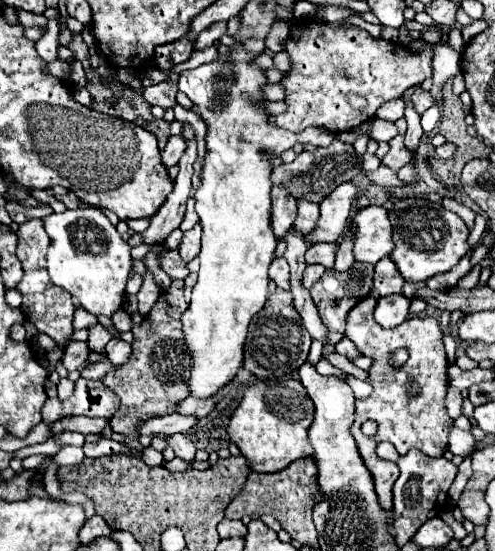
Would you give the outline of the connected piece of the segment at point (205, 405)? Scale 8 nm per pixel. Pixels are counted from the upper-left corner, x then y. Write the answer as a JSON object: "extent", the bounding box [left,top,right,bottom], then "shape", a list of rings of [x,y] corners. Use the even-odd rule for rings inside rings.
{"extent":[175,393,221,417],"shape":[[[221,393],[219,395],[213,395],[211,399],[195,399],[195,397],[187,397],[183,401],[177,403],[177,409],[175,413],[181,413],[181,415],[193,415],[193,417],[205,417],[213,407],[215,403],[221,399]]]}

